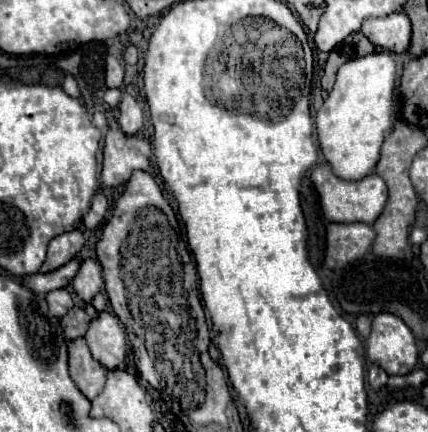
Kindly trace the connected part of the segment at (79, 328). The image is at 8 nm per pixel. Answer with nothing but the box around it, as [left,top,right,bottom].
[62,307,90,339]

